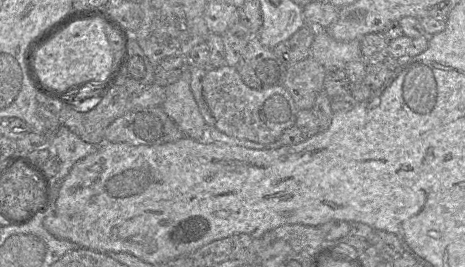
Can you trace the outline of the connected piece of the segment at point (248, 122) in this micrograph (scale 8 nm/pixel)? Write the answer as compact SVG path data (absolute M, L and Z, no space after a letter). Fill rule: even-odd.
M229 65L207 69L203 79L203 97L219 131L261 144L277 141L286 129L295 126L299 111L284 85L264 90L250 88L243 82L236 67Z

